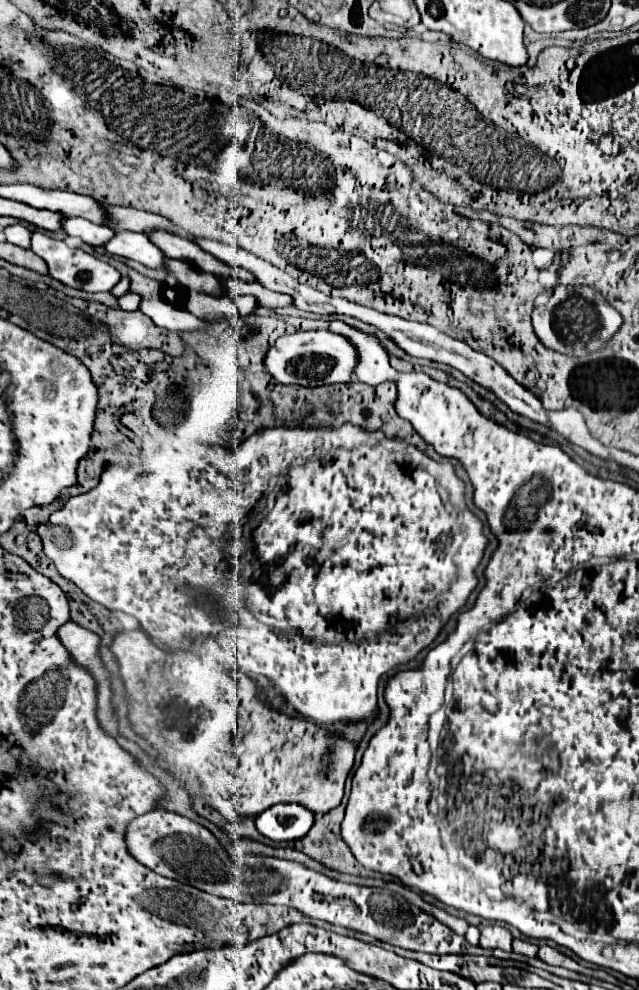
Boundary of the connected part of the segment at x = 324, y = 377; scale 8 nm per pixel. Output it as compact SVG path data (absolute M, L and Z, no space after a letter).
M310 330L282 336L268 350L264 360L268 372L282 384L300 384L300 386L320 386L334 382L350 382L358 366L356 346L342 334L330 330Z

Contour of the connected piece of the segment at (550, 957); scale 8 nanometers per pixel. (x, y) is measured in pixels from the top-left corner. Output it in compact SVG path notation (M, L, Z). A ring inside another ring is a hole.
M542 944L540 950L538 950L538 958L544 960L544 962L548 962L548 964L556 964L556 966L560 966L562 960L564 960L564 954L558 952L556 948L548 946L548 944Z

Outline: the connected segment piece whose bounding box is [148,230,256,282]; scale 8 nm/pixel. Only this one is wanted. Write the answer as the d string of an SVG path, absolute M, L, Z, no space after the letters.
M156 230L156 234L148 234L148 236L150 236L152 244L156 244L168 258L178 258L178 260L192 262L200 270L216 274L218 278L224 276L224 278L238 278L238 280L244 280L244 282L256 282L252 272L228 266L226 262L220 262L218 258L204 252L196 242L192 242L188 238L180 238L176 234L164 234L164 230Z

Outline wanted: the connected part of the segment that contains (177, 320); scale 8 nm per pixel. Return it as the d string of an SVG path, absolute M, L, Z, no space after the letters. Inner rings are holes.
M142 298L140 310L152 318L152 322L170 332L192 332L192 330L208 330L210 322L196 318L186 310L178 310L168 302Z

